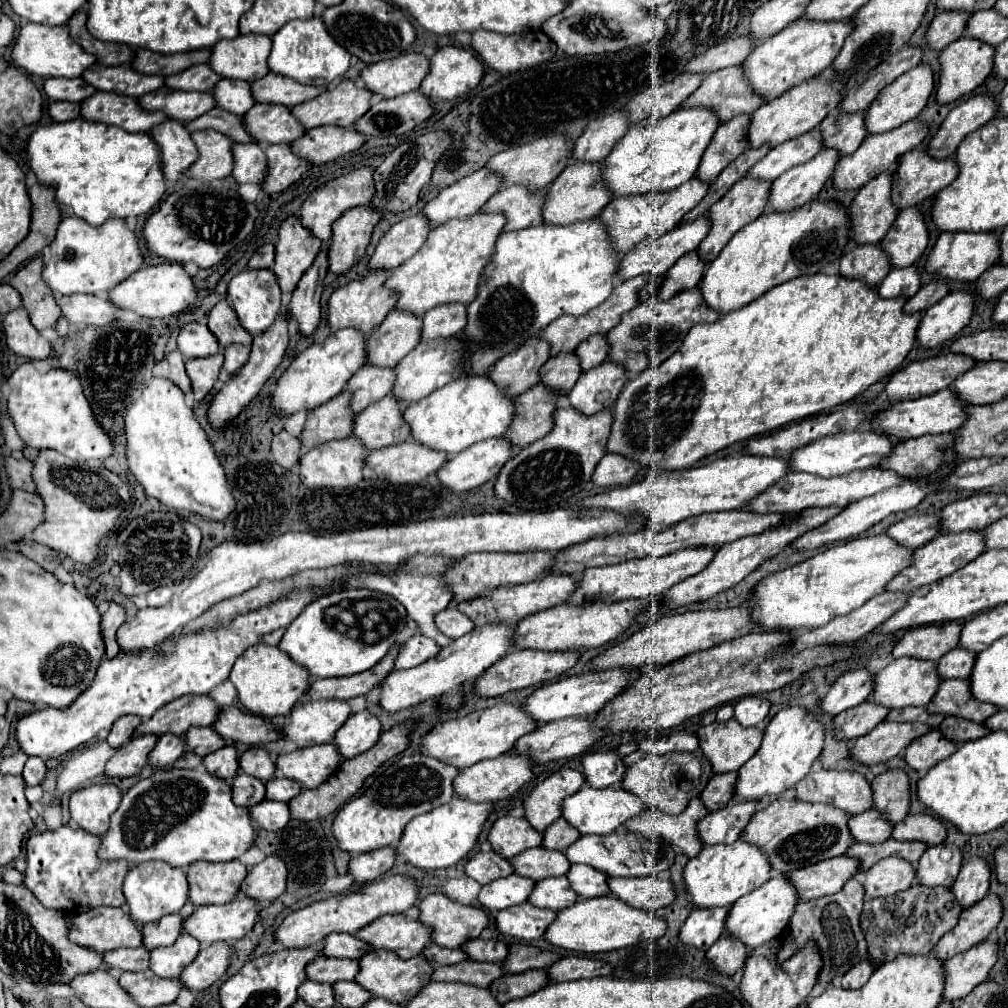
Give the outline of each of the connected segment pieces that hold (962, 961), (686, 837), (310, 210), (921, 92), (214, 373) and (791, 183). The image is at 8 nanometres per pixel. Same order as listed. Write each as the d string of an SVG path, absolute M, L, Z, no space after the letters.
M986 939L970 947L964 953L954 955L944 963L946 969L946 987L944 999L966 997L978 983L982 983L988 971L998 961L998 939Z
M700 795L694 797L680 815L668 815L662 811L642 811L638 817L624 823L628 831L638 831L646 837L658 835L672 843L676 849L682 849L688 857L698 855L704 843L698 839L698 819L708 815Z
M362 167L356 169L344 177L338 177L334 181L328 181L326 185L318 187L316 191L310 193L310 197L304 201L302 209L300 209L300 221L302 225L320 241L328 243L332 237L332 223L348 209L352 207L360 207L360 205L368 205L370 199L374 197L374 179L372 179L372 169Z
M918 65L918 67L902 73L898 79L894 79L890 85L886 85L878 93L878 97L866 111L868 133L884 133L884 131L896 129L904 123L916 119L918 113L926 107L932 91L934 91L934 71L930 69L930 65Z
M218 353L214 357L202 357L202 359L190 359L186 361L188 377L192 379L192 391L196 401L202 401L218 381L218 373L222 369L224 355Z
M822 149L810 161L796 165L774 179L770 191L770 207L774 207L774 211L790 211L814 199L832 177L838 161L838 149Z

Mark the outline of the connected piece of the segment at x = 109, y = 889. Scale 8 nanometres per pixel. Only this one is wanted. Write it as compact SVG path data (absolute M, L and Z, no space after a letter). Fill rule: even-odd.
M62 825L54 831L34 833L28 843L28 867L24 871L24 885L38 897L44 907L82 913L94 907L122 907L126 897L122 895L122 883L130 871L126 861L104 861L98 857L100 835L80 831L80 827Z

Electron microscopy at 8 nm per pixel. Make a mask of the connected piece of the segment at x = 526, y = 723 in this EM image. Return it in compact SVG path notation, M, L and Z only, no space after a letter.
M498 703L484 711L474 711L462 719L450 719L444 723L438 723L422 741L420 753L442 759L444 763L450 763L458 769L466 769L482 759L498 757L502 753L508 753L514 743L522 737L534 731L538 723L530 719L522 707L522 703Z

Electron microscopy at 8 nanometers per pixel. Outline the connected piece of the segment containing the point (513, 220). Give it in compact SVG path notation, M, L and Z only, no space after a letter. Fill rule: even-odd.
M506 185L482 207L482 211L502 211L508 219L504 231L526 229L542 223L542 205L546 193L546 189L532 191L524 185Z

